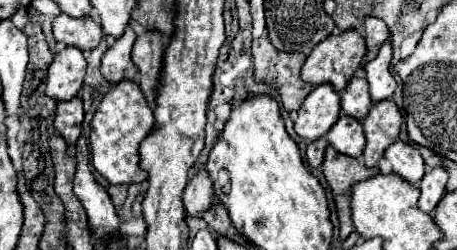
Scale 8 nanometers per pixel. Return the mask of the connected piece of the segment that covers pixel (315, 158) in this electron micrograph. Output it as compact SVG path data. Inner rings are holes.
M324 137L308 145L308 149L306 149L306 159L308 159L308 163L310 163L312 167L320 167L320 165L322 165L326 147L328 147L328 141L326 141Z

